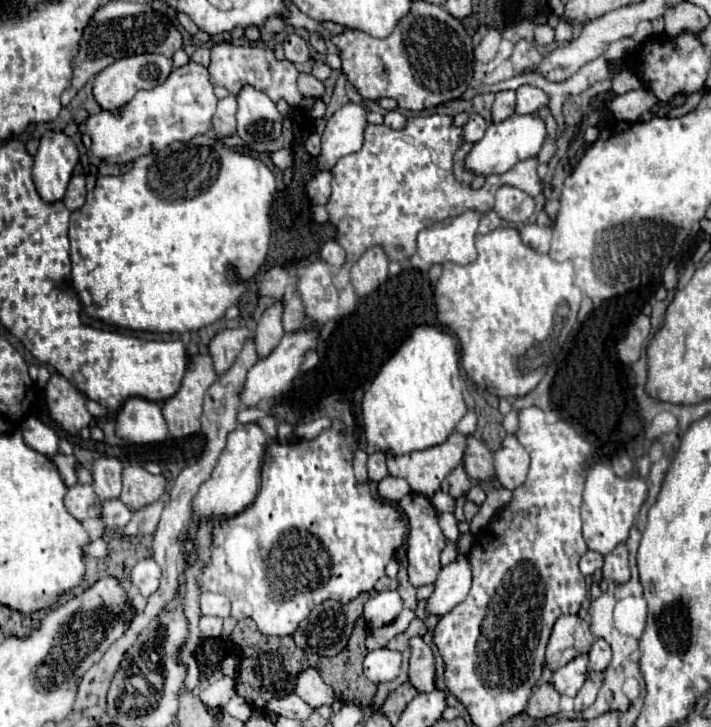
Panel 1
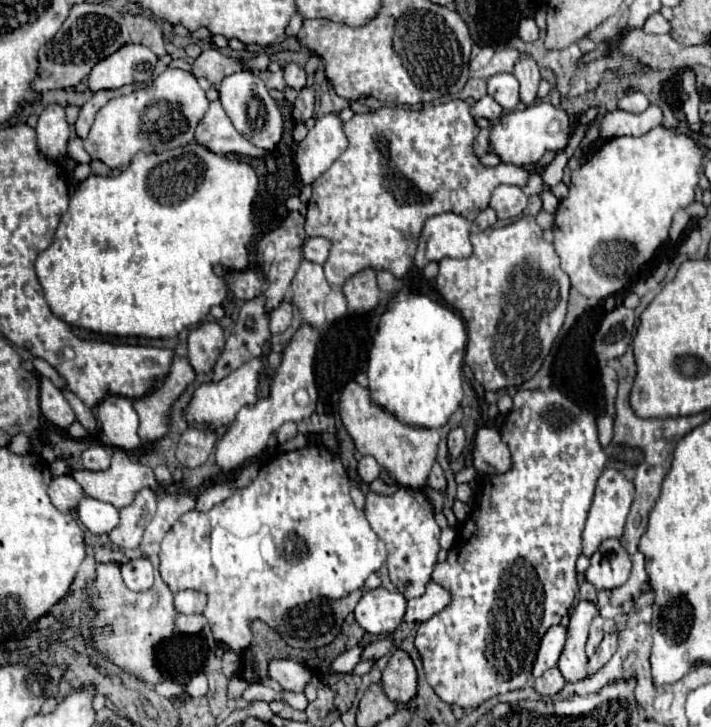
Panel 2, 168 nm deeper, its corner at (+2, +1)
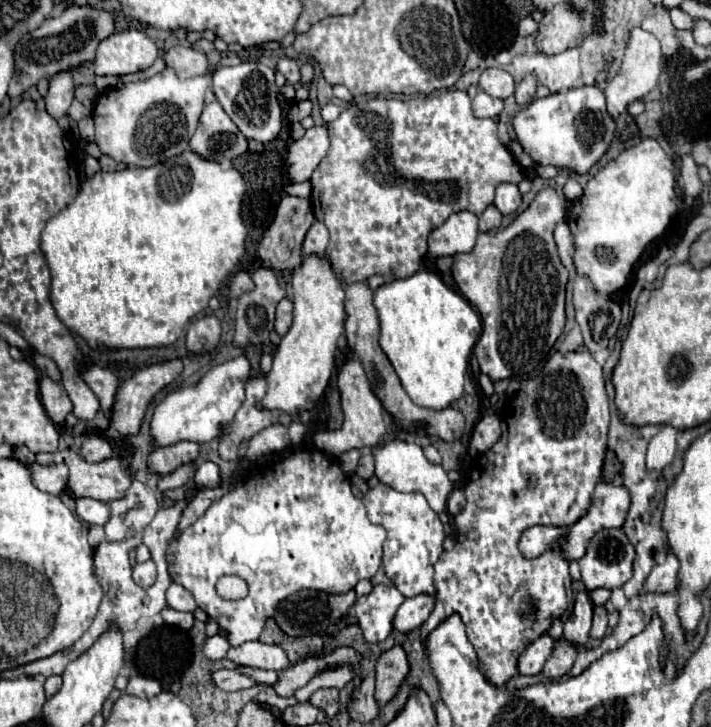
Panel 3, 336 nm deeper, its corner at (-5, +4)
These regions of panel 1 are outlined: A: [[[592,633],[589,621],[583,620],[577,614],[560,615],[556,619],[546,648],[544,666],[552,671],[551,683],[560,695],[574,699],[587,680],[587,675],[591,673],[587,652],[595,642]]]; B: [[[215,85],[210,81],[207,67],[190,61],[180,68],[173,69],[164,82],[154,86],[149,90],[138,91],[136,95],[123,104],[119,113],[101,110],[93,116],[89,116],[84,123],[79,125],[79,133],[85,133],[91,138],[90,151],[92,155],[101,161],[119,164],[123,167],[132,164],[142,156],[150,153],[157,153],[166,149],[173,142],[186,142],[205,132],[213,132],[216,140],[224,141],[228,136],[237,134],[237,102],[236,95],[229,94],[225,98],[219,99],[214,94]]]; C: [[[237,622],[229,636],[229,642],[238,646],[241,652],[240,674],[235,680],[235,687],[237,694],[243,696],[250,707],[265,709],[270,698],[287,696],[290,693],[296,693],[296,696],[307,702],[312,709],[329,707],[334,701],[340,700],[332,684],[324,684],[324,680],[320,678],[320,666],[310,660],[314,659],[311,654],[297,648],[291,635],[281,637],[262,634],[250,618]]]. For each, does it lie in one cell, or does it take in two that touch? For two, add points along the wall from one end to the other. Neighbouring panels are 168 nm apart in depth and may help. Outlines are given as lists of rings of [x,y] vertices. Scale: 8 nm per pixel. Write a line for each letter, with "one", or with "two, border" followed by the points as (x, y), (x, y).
A: two, border (586, 653), (583, 652), (575, 655), (563, 666), (552, 672)
B: two, border (219, 99), (210, 120), (211, 130)
C: two, border (317, 668), (309, 666), (302, 669), (294, 679), (293, 692)

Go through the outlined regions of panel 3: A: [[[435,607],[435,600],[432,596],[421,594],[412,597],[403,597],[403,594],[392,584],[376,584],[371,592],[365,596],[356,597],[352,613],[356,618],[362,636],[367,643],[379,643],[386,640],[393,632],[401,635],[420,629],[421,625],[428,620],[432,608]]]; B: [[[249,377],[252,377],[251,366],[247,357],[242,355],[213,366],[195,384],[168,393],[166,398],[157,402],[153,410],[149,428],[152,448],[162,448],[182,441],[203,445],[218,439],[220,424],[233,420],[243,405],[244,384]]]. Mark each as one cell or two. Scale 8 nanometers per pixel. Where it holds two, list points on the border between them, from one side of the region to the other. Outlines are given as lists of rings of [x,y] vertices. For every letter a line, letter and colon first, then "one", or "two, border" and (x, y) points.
A: two, border (406, 597), (396, 608), (392, 617), (393, 631)
B: one

